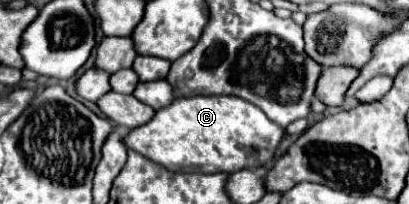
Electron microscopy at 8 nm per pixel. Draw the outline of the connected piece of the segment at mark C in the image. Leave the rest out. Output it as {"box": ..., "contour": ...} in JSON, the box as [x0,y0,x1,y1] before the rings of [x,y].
{"box":[126,96,286,172],"contour":[[[194,96],[174,98],[168,108],[160,108],[148,124],[134,128],[126,136],[126,146],[170,170],[186,172],[238,172],[242,168],[268,166],[286,130],[270,122],[266,114],[236,96]]]}

